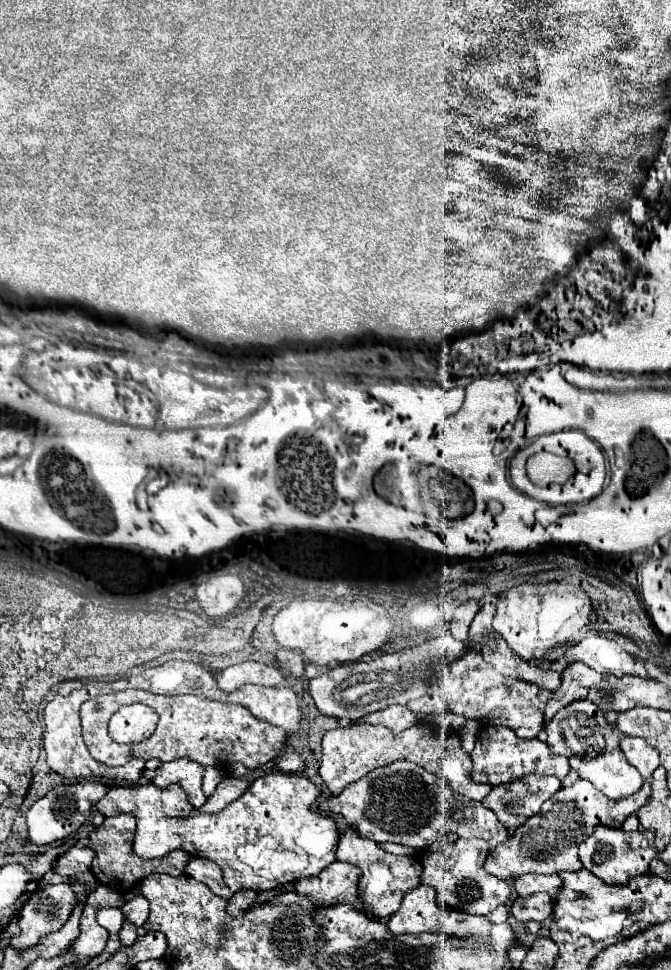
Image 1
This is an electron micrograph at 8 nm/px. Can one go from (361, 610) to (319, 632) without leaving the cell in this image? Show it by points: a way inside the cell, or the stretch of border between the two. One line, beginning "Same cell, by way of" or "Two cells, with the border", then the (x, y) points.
Same cell, by way of (334, 622)

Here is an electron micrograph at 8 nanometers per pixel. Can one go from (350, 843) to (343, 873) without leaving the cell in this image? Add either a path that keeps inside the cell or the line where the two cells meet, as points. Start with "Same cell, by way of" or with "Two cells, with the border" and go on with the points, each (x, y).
Two cells, with the border (336, 860), (350, 863), (360, 869), (358, 896), (364, 905), (364, 912)

